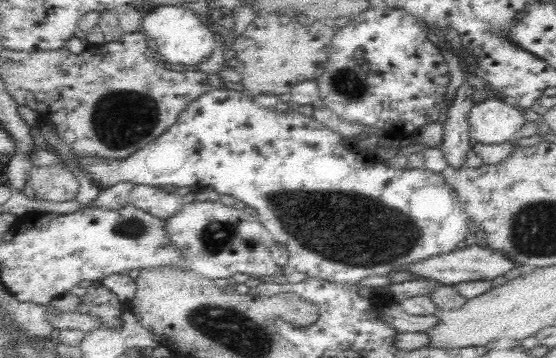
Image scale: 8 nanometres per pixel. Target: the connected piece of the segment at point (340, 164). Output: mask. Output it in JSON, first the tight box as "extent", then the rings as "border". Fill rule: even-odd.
{"extent":[74,89,470,284],"border":[[[213,89],[207,95],[197,99],[195,103],[179,115],[179,119],[173,127],[167,129],[155,141],[139,148],[133,155],[128,155],[123,159],[109,159],[107,157],[95,157],[94,155],[76,155],[74,159],[78,169],[83,171],[87,178],[100,189],[107,189],[117,185],[117,183],[133,183],[137,185],[149,185],[150,187],[159,187],[159,185],[175,187],[213,187],[213,190],[220,195],[229,195],[246,206],[253,207],[256,211],[256,217],[259,223],[269,231],[274,243],[280,243],[288,253],[287,269],[289,271],[299,271],[304,273],[307,278],[317,278],[333,283],[357,284],[365,277],[387,276],[389,273],[406,270],[412,263],[419,263],[433,257],[434,255],[446,254],[457,249],[457,243],[463,241],[466,235],[469,235],[470,217],[462,208],[459,195],[445,182],[440,173],[433,173],[423,166],[417,168],[395,169],[383,165],[383,163],[373,163],[369,157],[359,155],[357,151],[353,153],[347,149],[341,141],[343,137],[334,129],[324,127],[313,117],[305,117],[301,113],[290,108],[285,113],[276,113],[273,109],[260,107],[256,102],[250,100],[244,93],[239,91],[222,91]]]}

